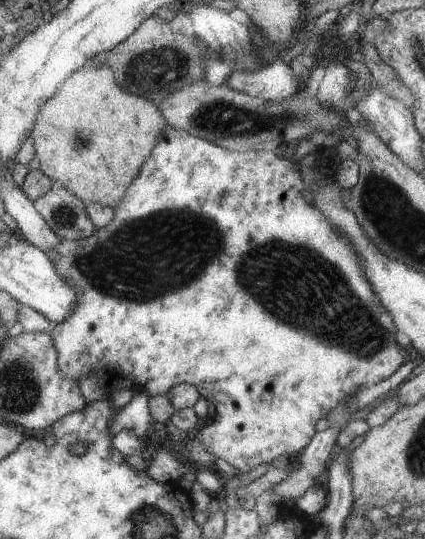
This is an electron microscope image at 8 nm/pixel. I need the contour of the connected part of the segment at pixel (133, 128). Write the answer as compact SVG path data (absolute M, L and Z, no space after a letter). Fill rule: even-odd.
M90 60L41 106L30 137L34 141L41 171L53 183L69 190L87 204L101 204L115 211L167 125L151 100L123 91L110 67L97 66Z

